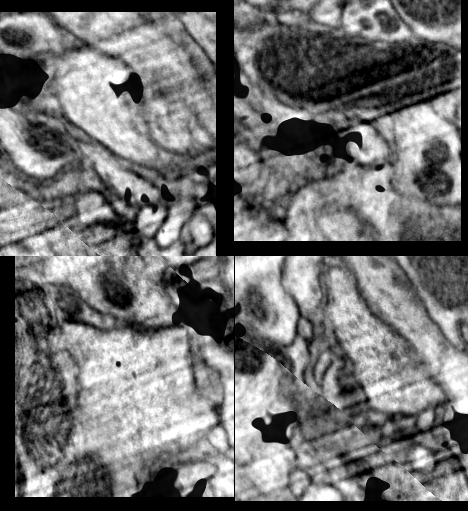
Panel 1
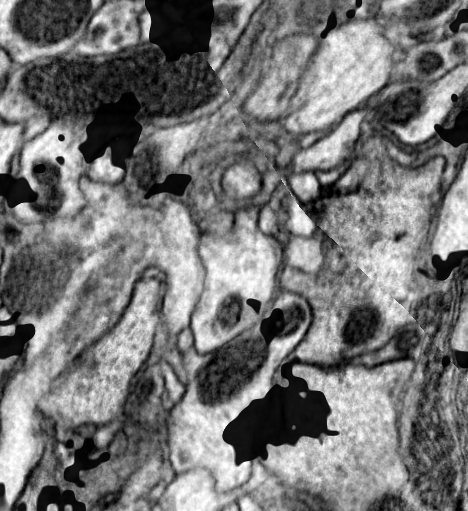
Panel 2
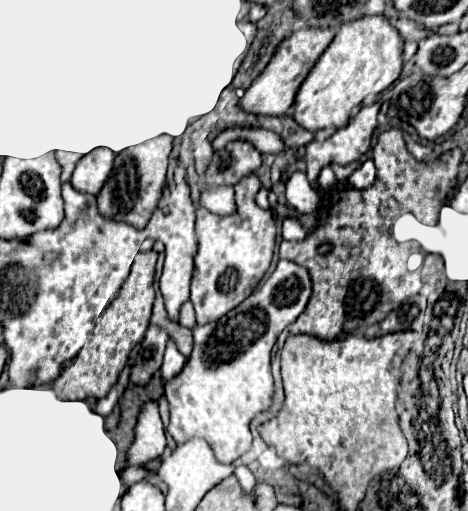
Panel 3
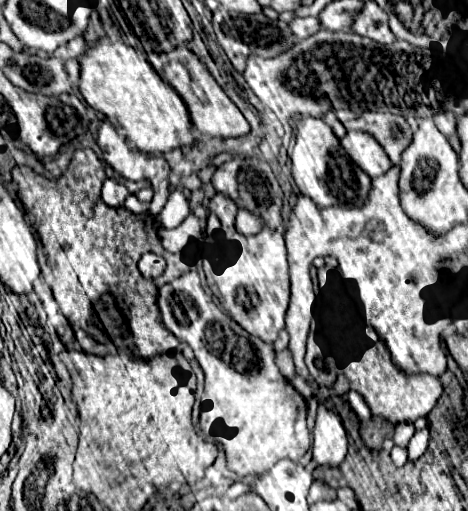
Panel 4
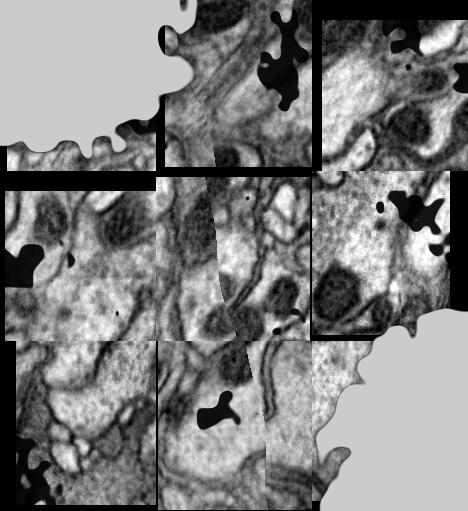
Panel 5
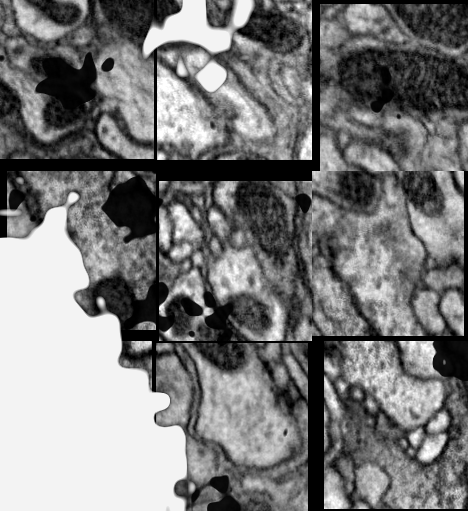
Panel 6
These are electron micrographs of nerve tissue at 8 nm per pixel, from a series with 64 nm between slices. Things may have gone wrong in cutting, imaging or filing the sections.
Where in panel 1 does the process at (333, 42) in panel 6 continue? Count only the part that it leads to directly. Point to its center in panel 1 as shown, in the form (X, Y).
(286, 18)

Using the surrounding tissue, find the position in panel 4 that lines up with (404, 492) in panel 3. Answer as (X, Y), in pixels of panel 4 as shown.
(71, 510)

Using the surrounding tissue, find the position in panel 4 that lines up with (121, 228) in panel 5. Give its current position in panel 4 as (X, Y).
(354, 193)

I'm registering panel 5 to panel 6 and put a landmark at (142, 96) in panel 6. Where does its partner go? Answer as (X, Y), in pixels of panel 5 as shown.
(330, 112)

